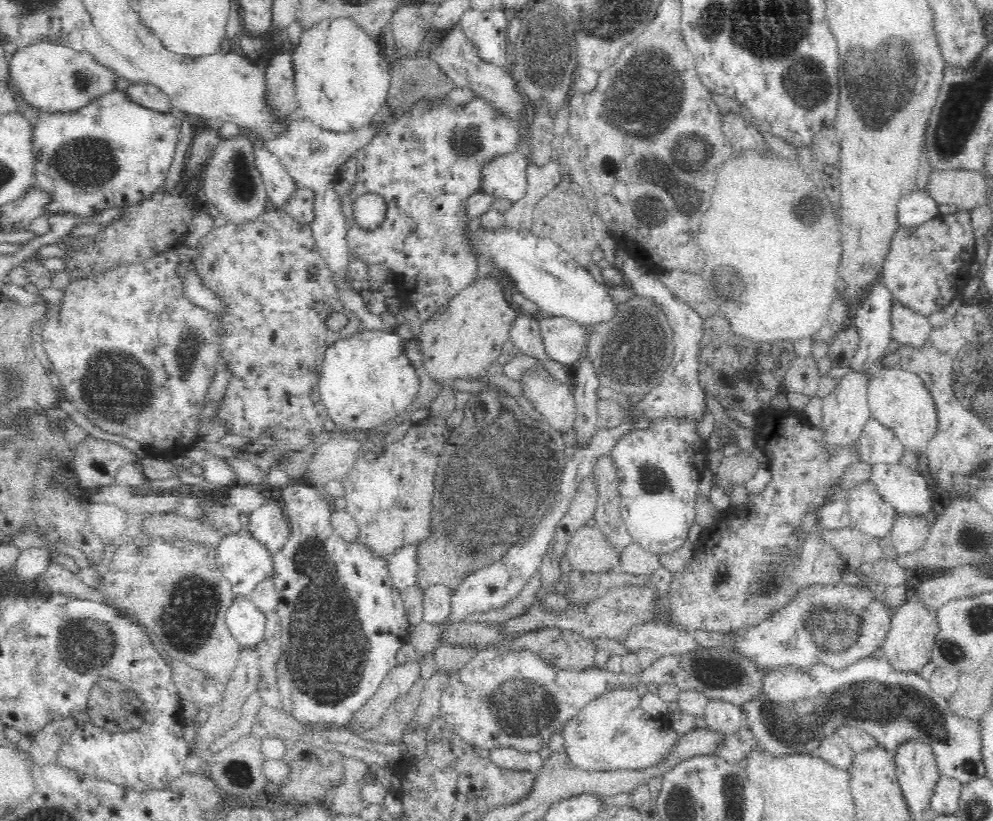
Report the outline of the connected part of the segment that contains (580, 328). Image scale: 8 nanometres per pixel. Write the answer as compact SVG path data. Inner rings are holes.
M539 315L538 330L549 359L556 360L568 369L575 367L586 348L586 327L564 317Z

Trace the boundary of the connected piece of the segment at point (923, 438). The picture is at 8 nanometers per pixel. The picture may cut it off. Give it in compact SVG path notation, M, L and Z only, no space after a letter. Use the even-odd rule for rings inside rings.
M877 366L872 371L872 380L867 382L867 403L869 413L882 424L890 427L898 439L902 440L902 445L906 449L911 449L922 453L932 440L932 436L938 432L938 414L936 414L936 404L931 392L926 388L926 383L917 374L906 369L893 366ZM884 378L884 384L892 384L894 388L882 388L882 382L876 380Z

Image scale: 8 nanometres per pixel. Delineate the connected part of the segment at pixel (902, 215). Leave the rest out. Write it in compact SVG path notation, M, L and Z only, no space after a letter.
M922 192L904 194L896 205L898 226L917 227L936 216L942 208L934 198Z

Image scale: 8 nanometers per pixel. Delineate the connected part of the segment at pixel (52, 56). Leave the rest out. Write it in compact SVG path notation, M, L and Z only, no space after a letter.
M42 42L26 48L14 50L9 54L10 81L20 89L33 106L44 113L70 113L87 108L94 99L117 90L118 74L112 68L96 62L92 53L74 50L60 42Z

